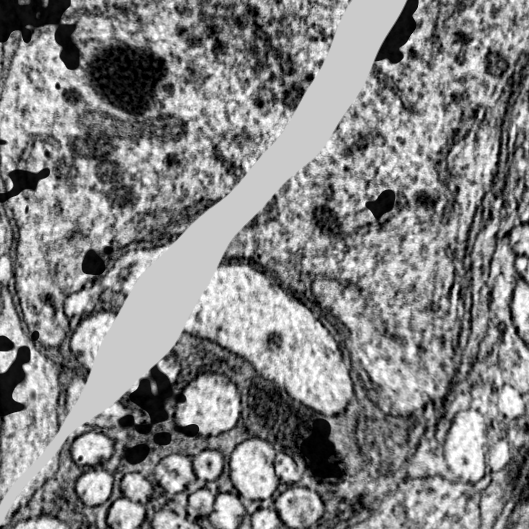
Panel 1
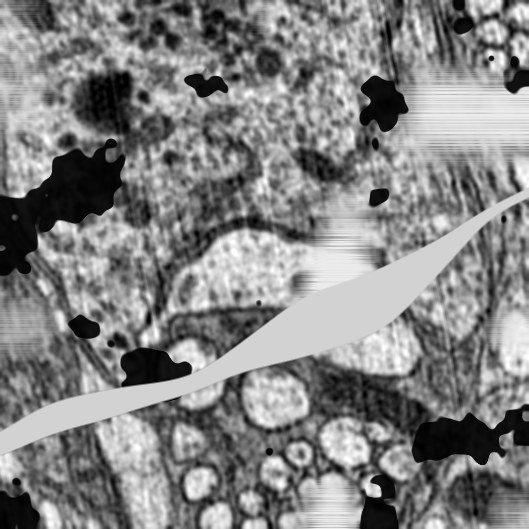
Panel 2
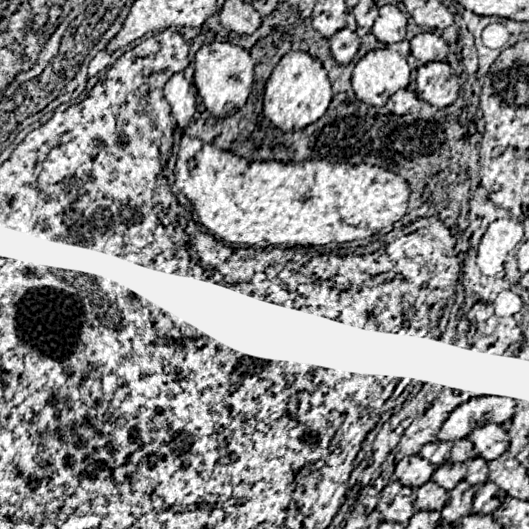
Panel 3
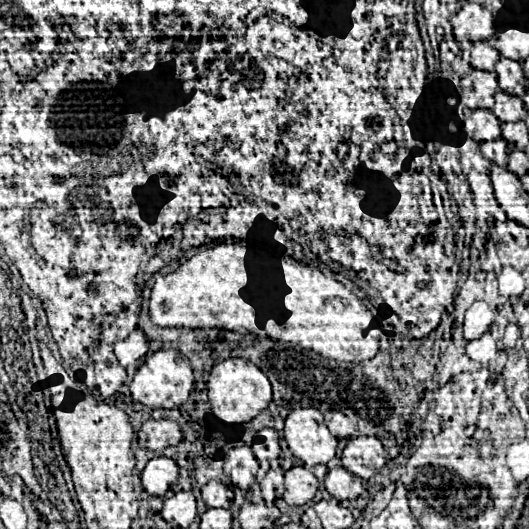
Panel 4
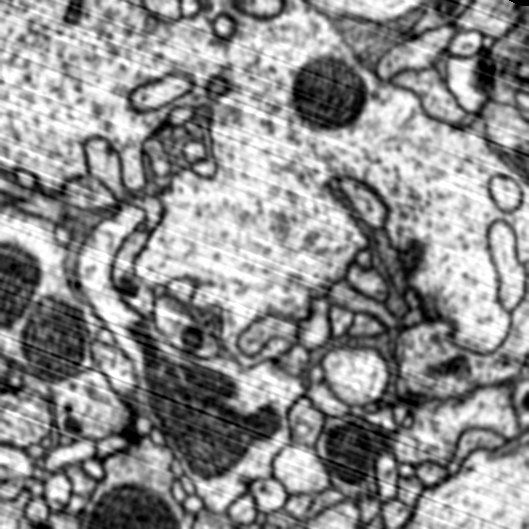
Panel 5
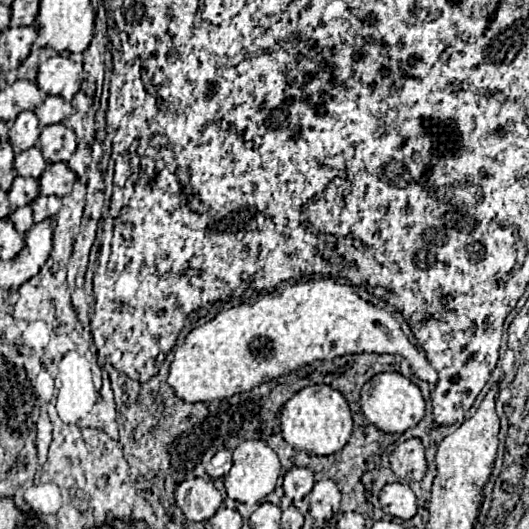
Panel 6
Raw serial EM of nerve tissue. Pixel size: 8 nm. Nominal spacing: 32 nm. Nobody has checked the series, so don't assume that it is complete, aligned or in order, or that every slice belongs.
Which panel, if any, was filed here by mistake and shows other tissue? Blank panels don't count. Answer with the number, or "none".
5

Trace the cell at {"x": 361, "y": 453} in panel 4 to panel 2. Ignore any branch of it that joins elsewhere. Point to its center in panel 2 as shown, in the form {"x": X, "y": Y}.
{"x": 401, "y": 462}

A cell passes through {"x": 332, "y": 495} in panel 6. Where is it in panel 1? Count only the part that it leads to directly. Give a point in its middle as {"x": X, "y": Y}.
{"x": 175, "y": 472}

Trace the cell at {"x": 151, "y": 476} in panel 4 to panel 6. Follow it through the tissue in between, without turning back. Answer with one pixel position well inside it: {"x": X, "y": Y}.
{"x": 398, "y": 501}

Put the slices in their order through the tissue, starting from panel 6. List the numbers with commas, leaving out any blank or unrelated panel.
6, 2, 1, 3, 4

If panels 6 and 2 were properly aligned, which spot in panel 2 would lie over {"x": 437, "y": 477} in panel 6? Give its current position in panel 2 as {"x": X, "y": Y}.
{"x": 159, "y": 461}

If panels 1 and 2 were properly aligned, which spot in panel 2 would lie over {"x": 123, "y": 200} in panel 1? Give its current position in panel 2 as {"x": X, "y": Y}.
{"x": 144, "y": 215}

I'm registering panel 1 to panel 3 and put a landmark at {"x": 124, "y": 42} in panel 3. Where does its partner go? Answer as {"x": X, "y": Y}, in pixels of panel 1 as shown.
{"x": 8, "y": 300}

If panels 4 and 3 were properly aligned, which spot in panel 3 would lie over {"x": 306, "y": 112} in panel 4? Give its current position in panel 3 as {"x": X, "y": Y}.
{"x": 243, "y": 428}

